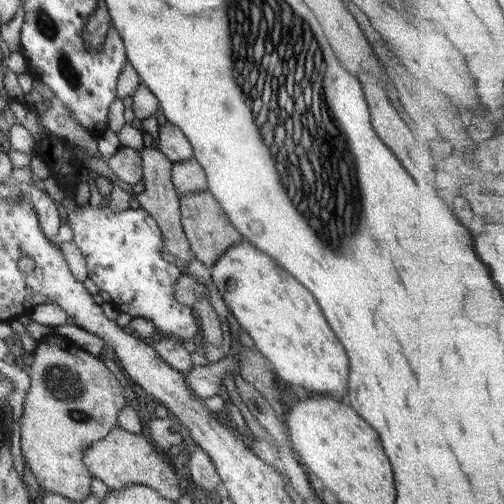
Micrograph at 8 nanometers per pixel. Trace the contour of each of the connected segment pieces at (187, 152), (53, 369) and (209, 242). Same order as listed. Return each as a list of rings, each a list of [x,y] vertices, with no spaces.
[[[169,122],[159,126],[156,147],[166,158],[174,162],[186,162],[194,157],[192,145],[185,134]]]
[[[44,332],[32,353],[31,386],[23,404],[21,423],[21,451],[29,464],[38,485],[45,493],[60,494],[74,503],[82,503],[92,495],[93,474],[84,464],[88,447],[106,438],[116,426],[120,410],[129,404],[124,397],[124,387],[103,362],[66,337]]]
[[[196,191],[195,193],[179,194],[181,223],[184,234],[189,240],[193,256],[210,267],[232,245],[243,240],[244,236],[230,222],[228,215],[216,197],[210,191]]]

